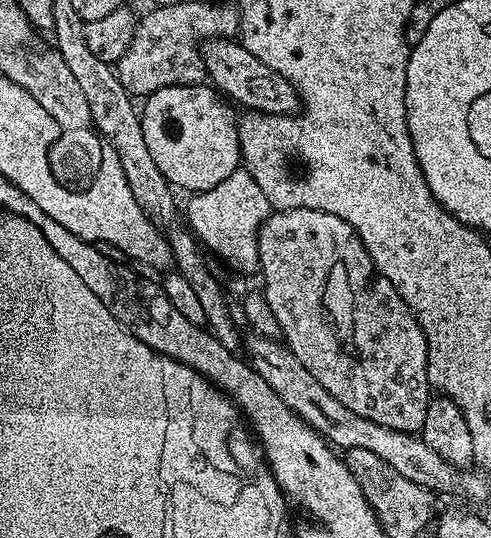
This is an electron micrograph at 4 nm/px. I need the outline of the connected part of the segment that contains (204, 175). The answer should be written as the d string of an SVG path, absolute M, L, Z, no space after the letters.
M207 83L175 84L153 92L143 104L140 125L146 147L173 189L185 188L188 194L205 192L241 167L238 116L215 88Z

